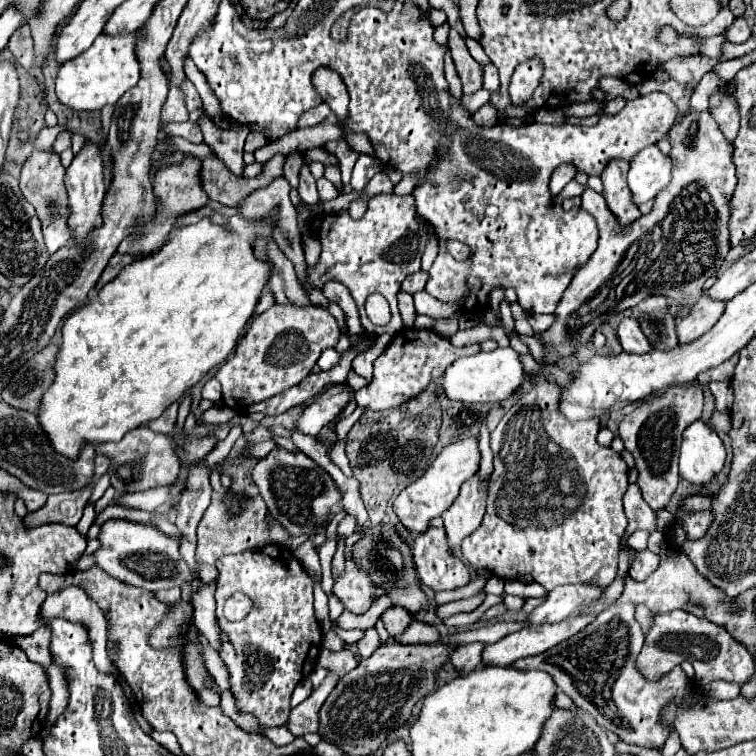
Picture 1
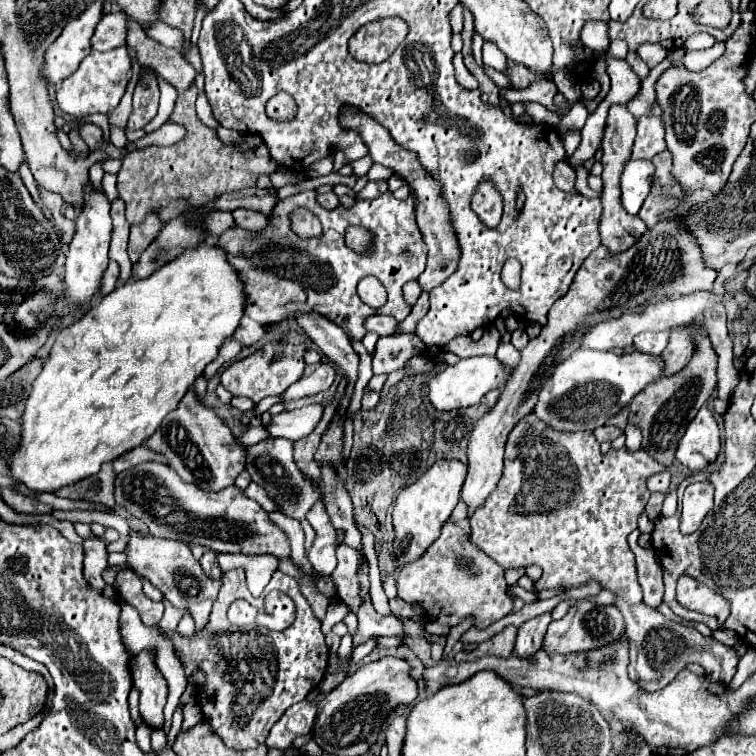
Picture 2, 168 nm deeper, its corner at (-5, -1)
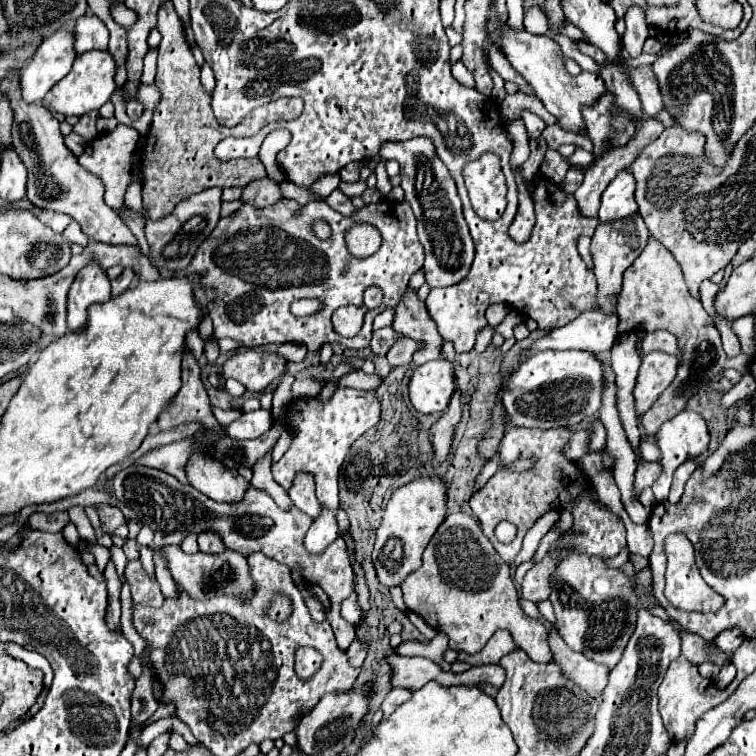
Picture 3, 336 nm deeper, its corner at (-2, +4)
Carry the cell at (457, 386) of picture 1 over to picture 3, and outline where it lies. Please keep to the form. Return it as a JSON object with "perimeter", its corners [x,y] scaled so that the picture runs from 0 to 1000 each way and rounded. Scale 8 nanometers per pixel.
{"perimeter":[[[575,475],[546,491],[541,528],[549,544],[586,546],[602,520],[602,509],[602,480],[591,475]]]}

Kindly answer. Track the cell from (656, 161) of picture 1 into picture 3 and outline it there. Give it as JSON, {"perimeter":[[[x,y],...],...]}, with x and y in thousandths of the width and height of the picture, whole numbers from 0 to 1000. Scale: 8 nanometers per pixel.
{"perimeter":[[[832,224],[821,226],[795,258],[792,292],[813,292],[843,282],[840,269],[840,234]]]}

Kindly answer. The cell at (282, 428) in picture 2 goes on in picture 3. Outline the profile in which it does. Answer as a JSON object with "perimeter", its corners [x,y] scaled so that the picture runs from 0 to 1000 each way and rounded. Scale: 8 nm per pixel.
{"perimeter":[[[340,541],[332,546],[321,546],[313,557],[300,565],[300,575],[308,581],[337,581],[351,575],[361,565],[361,546],[351,541]]]}

